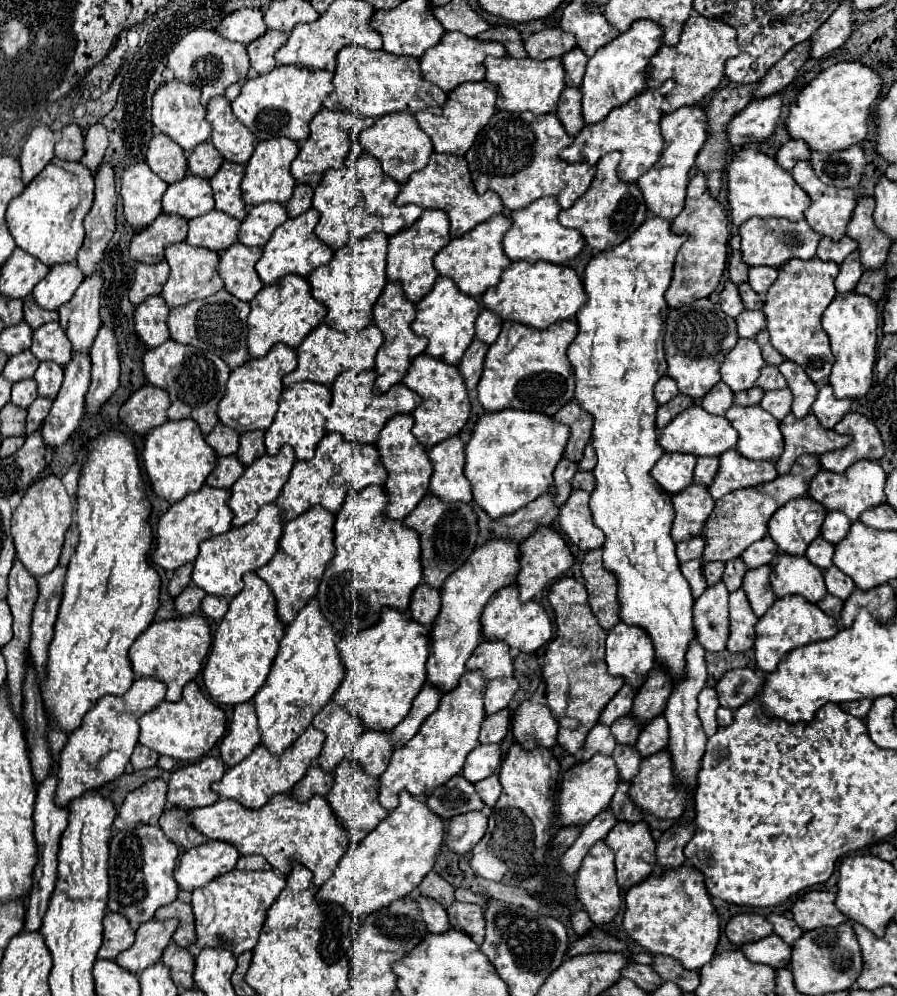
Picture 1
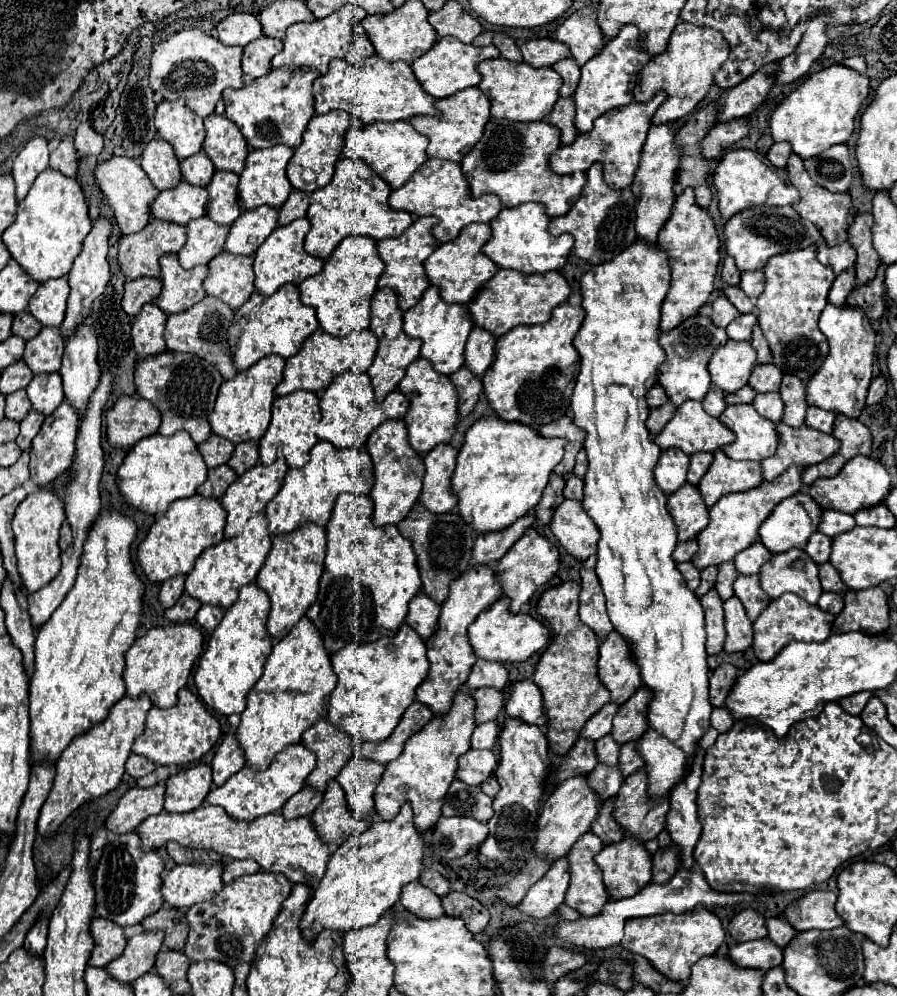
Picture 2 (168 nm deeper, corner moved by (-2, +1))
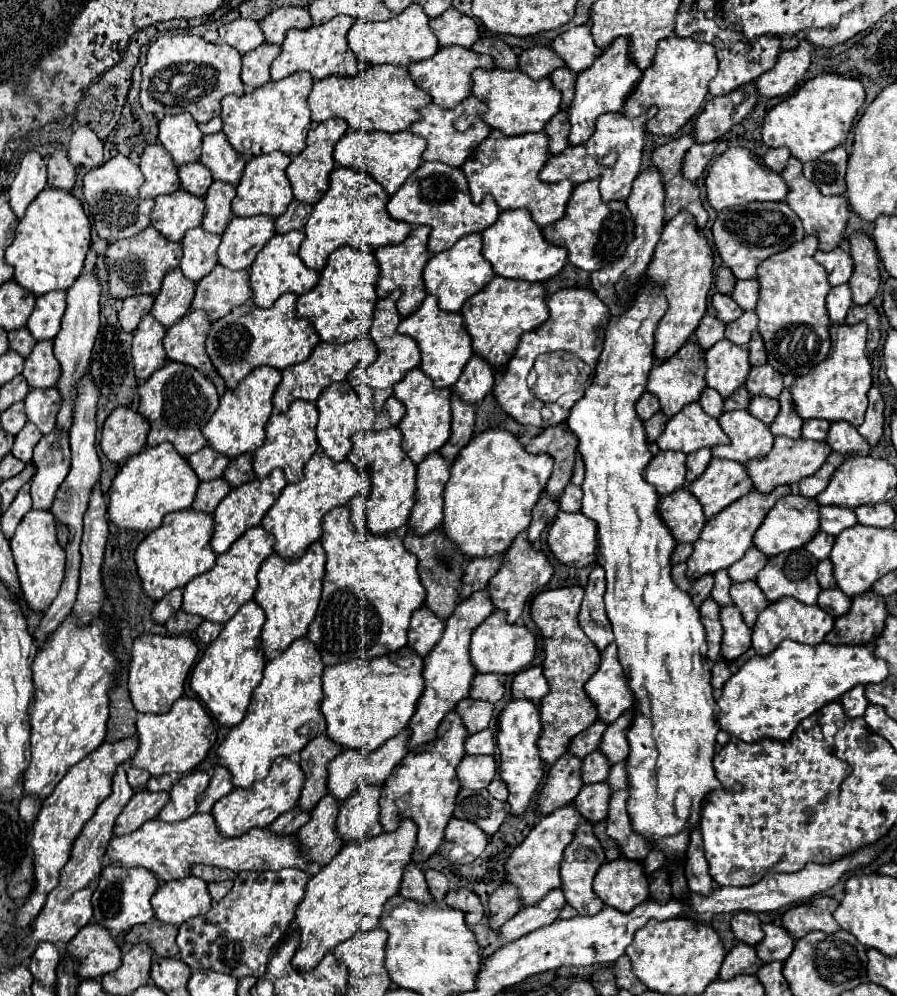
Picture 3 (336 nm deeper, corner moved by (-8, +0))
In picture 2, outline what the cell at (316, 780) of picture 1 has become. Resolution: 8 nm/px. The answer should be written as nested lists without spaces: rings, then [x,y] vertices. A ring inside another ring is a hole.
[[[306,784],[304,790],[300,790],[296,796],[292,796],[292,800],[288,800],[288,804],[284,804],[282,808],[284,818],[292,820],[298,816],[306,816],[306,814],[310,816],[316,810],[316,806],[322,802],[322,796],[324,792],[318,792],[316,788]]]

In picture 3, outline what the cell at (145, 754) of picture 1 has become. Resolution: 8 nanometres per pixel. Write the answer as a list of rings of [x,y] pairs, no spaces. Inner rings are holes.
[[[132,765],[126,767],[126,773],[128,773],[128,783],[132,789],[138,789],[138,787],[144,787],[150,779],[150,773],[146,773],[144,769],[136,769]]]

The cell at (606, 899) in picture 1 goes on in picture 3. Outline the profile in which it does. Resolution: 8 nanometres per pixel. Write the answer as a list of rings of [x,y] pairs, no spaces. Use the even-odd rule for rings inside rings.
[[[582,821],[576,831],[574,831],[574,839],[570,841],[570,845],[564,851],[564,859],[560,863],[560,877],[562,877],[562,891],[566,897],[566,903],[570,907],[574,907],[578,911],[578,915],[594,915],[602,909],[602,901],[598,901],[596,893],[592,891],[592,881],[600,869],[600,865],[604,863],[604,849],[598,845],[598,839],[592,833],[592,825],[588,821]]]

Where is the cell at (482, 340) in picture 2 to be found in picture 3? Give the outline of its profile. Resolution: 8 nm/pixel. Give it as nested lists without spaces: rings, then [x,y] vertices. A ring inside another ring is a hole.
[[[472,357],[466,363],[462,377],[454,385],[452,393],[456,393],[464,403],[478,403],[486,397],[492,385],[494,385],[494,371],[490,369],[490,365],[486,365],[486,361],[482,361],[480,357]]]

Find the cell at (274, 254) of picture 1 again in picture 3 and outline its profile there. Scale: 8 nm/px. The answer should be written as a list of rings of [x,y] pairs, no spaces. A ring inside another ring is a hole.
[[[290,231],[284,235],[274,235],[264,249],[256,255],[256,261],[250,267],[250,289],[252,289],[252,301],[256,307],[270,307],[280,295],[284,293],[308,293],[314,289],[318,275],[316,271],[310,271],[298,257],[298,249],[304,241],[302,231]]]

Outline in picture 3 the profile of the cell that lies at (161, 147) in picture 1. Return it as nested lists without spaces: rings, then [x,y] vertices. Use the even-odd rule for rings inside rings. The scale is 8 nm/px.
[[[158,143],[148,145],[140,155],[140,171],[146,179],[140,187],[142,199],[156,199],[158,195],[174,193],[180,189],[178,169],[170,161],[166,149],[162,149]]]

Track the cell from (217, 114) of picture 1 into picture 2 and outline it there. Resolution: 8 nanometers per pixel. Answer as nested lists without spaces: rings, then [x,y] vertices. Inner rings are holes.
[[[210,114],[204,118],[204,124],[204,152],[216,164],[216,170],[230,170],[240,174],[248,156],[248,144],[240,128],[236,128],[236,124],[226,114]]]

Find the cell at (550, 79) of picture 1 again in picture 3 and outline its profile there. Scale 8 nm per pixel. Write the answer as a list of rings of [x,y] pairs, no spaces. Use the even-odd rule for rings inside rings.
[[[476,69],[472,73],[472,95],[478,97],[482,103],[486,103],[486,113],[482,115],[482,121],[502,131],[508,137],[524,135],[524,133],[538,133],[544,129],[544,125],[560,111],[560,93],[550,85],[550,79],[534,81],[528,79],[524,73],[516,71],[504,71],[504,69]]]

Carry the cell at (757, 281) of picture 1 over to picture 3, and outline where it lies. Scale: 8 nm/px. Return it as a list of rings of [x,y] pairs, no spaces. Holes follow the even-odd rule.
[[[748,279],[748,281],[736,281],[734,285],[734,291],[730,293],[730,297],[738,303],[740,309],[746,309],[746,311],[754,311],[756,307],[756,301],[758,301],[758,281],[756,279]]]

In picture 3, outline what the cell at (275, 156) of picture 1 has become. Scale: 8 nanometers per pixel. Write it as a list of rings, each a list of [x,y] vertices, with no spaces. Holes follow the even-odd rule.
[[[268,153],[268,155],[258,155],[252,157],[246,163],[242,181],[236,187],[236,197],[232,201],[232,213],[238,217],[252,217],[252,215],[268,215],[268,217],[278,217],[284,213],[284,209],[292,203],[292,187],[286,173],[286,167],[290,163],[290,157],[284,153]]]

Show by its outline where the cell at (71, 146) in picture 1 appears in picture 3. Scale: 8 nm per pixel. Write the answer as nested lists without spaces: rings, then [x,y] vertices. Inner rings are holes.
[[[56,151],[54,155],[50,155],[46,161],[46,167],[48,167],[48,187],[62,189],[62,191],[72,189],[76,181],[76,171],[70,165],[64,151]]]

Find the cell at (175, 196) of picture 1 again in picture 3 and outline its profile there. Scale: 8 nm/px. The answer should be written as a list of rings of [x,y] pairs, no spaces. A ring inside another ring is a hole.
[[[186,191],[156,197],[152,209],[152,227],[158,229],[168,241],[180,241],[188,229],[200,225],[204,213],[204,199],[198,199]]]

